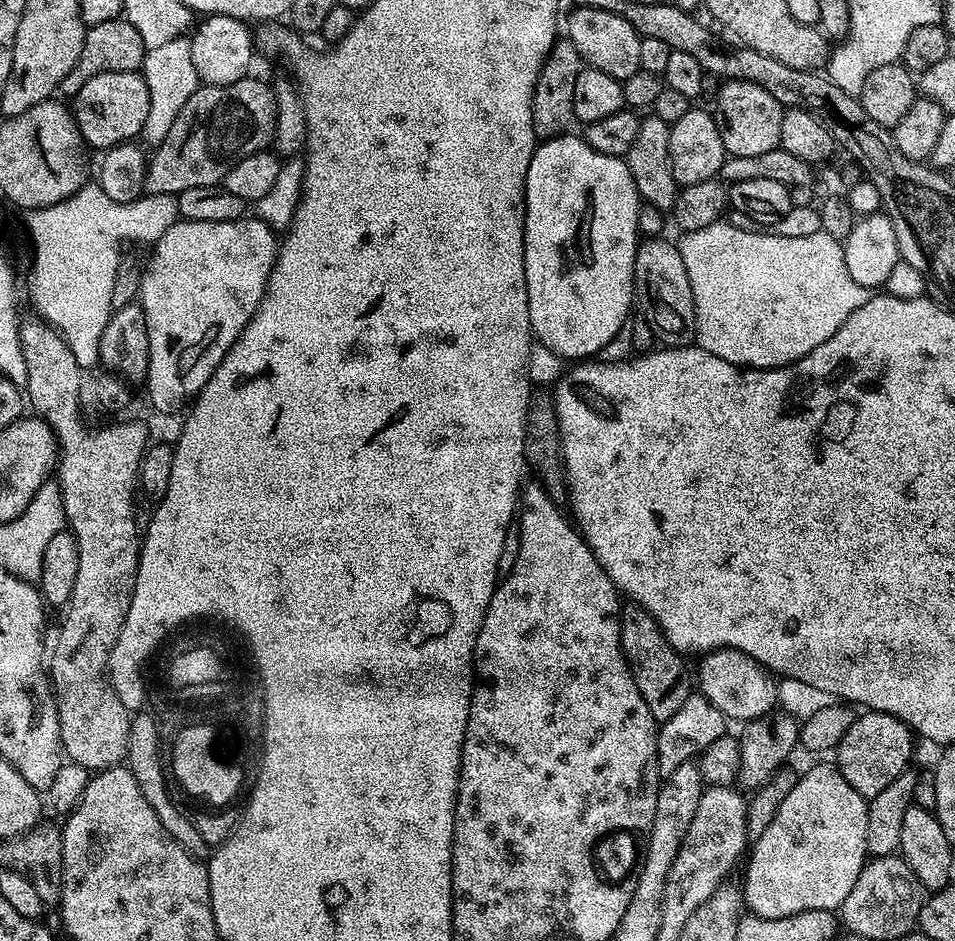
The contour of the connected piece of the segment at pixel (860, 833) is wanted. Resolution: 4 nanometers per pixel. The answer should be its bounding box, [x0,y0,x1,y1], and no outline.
[742,764,869,919]

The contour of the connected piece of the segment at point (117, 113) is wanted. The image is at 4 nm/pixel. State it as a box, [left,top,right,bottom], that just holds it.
[70,72,150,150]

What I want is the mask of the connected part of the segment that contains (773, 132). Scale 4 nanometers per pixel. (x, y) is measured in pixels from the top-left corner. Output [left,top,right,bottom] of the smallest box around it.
[714,80,785,160]

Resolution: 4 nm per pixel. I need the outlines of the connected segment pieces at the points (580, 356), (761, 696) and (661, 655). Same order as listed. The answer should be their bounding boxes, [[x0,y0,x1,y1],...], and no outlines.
[[524,134,642,362],[694,648,777,722],[620,602,694,722]]

